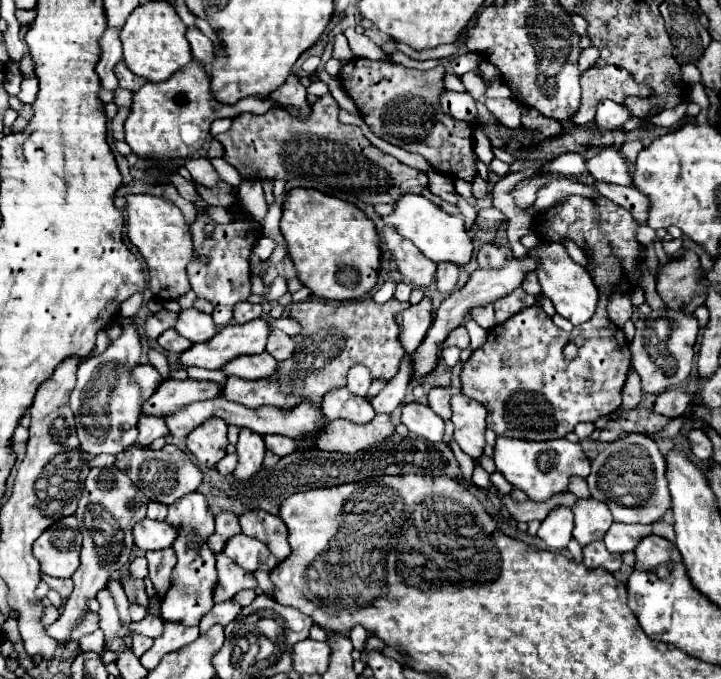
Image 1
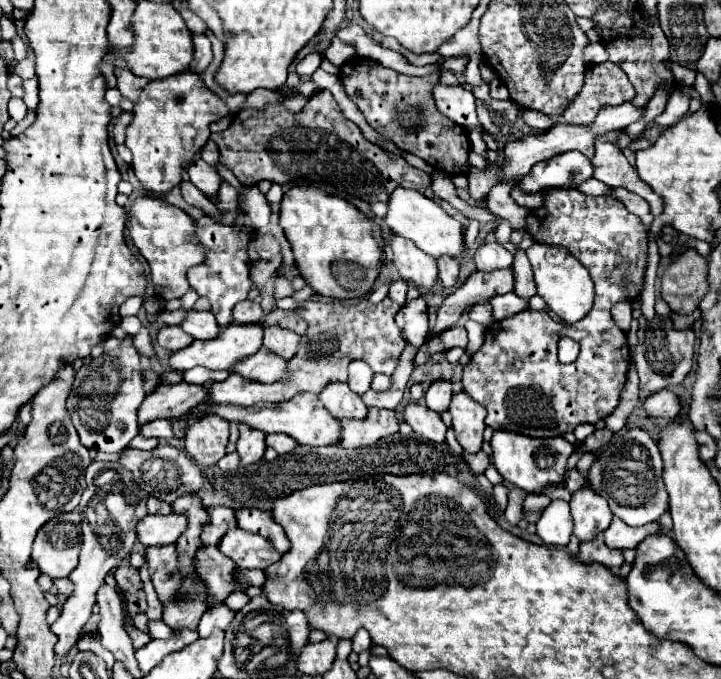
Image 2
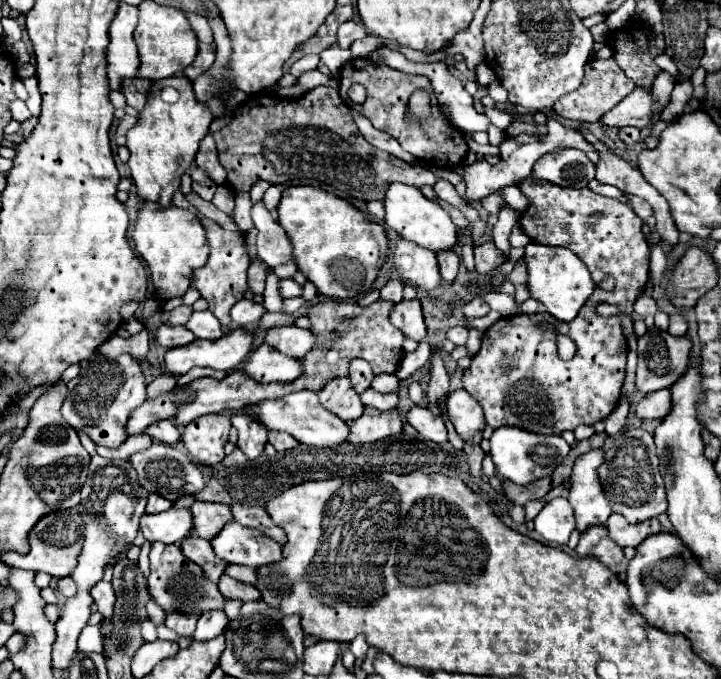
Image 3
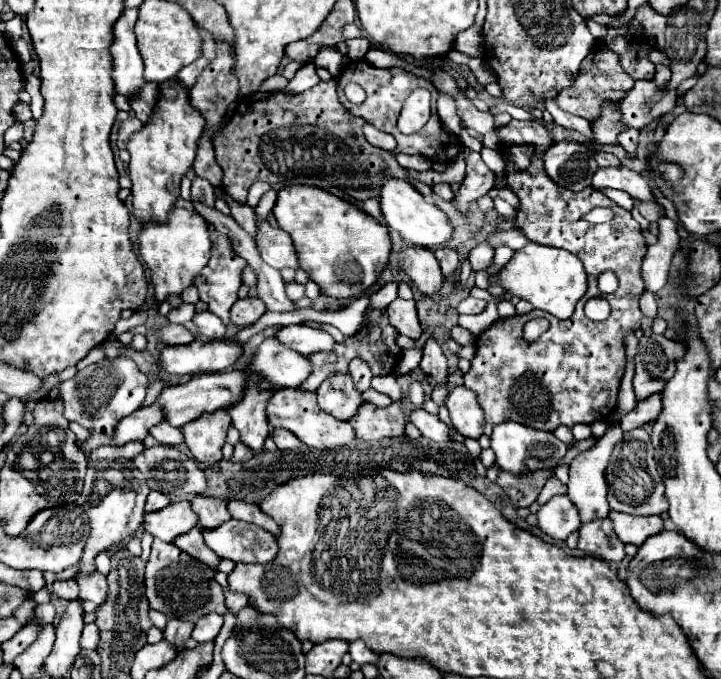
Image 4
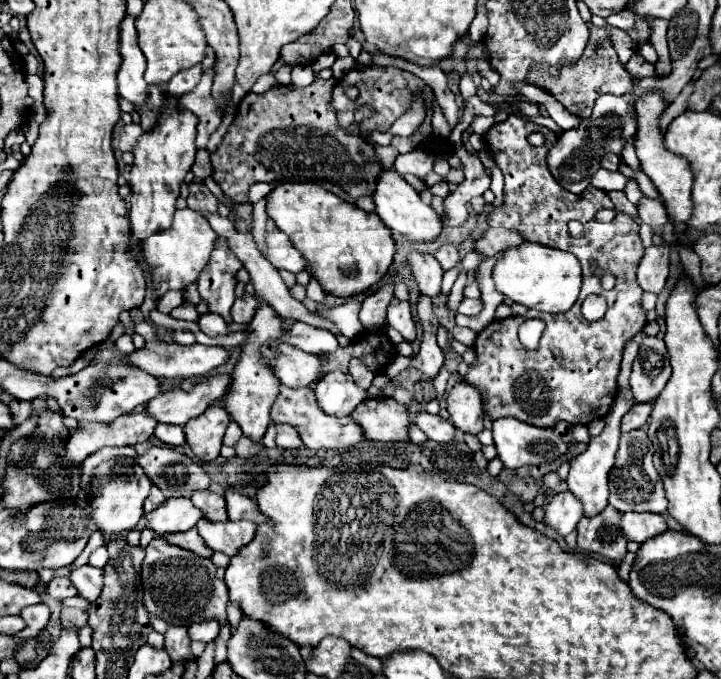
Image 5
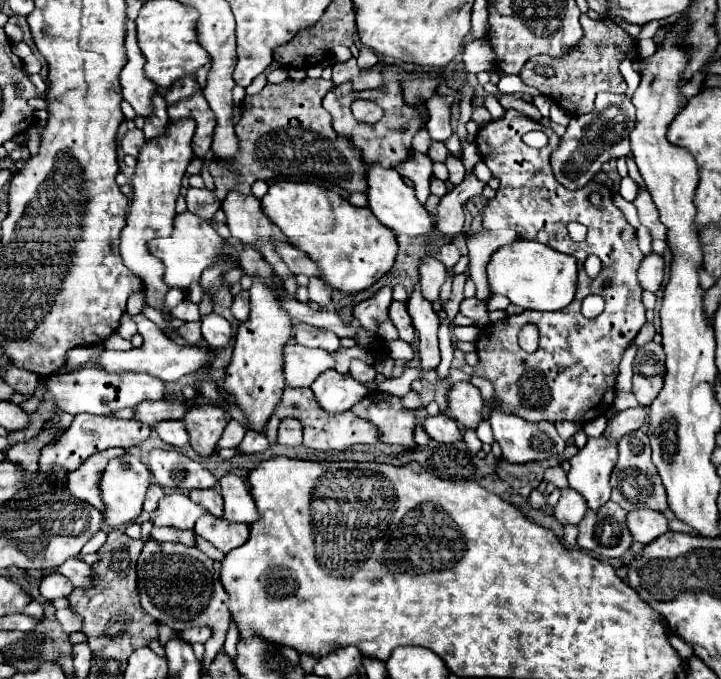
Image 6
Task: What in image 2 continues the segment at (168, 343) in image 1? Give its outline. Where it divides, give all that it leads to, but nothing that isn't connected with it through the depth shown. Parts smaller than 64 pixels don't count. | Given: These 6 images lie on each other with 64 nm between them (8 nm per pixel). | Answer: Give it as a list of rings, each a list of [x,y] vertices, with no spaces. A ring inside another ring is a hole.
[[[180,326],[176,328],[160,328],[158,330],[158,336],[156,336],[158,344],[166,350],[180,350],[180,348],[186,348],[192,344],[192,336],[188,336]]]

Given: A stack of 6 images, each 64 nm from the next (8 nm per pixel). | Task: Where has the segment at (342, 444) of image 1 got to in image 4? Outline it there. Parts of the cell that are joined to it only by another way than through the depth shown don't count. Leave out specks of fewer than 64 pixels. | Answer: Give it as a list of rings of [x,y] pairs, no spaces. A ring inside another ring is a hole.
[[[363,402],[350,424],[356,428],[358,440],[376,442],[382,438],[404,438],[406,416],[399,402],[393,402],[386,408]]]

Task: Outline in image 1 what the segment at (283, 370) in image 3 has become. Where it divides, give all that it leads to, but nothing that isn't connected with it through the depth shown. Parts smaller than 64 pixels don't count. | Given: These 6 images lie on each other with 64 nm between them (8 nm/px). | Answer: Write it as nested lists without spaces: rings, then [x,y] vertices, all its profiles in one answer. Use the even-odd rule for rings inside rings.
[[[268,352],[238,356],[236,360],[228,362],[222,370],[226,376],[238,376],[244,380],[262,380],[270,378],[278,370],[278,360],[272,358]]]

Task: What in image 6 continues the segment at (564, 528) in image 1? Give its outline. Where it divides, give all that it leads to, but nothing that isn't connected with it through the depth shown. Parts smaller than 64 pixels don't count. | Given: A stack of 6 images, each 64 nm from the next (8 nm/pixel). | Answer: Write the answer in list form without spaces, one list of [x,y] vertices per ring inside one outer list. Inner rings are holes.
[[[570,488],[562,490],[560,502],[554,506],[554,516],[560,524],[578,524],[586,514],[588,506],[584,504],[584,496],[572,492]]]

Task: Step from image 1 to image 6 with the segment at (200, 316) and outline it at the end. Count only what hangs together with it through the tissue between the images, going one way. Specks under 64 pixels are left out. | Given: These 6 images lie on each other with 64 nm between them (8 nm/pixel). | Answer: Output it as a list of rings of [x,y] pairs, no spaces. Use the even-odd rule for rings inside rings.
[[[212,312],[208,316],[202,316],[200,324],[202,324],[204,342],[208,344],[208,348],[218,350],[218,348],[228,346],[228,342],[232,340],[232,326],[222,316]]]

